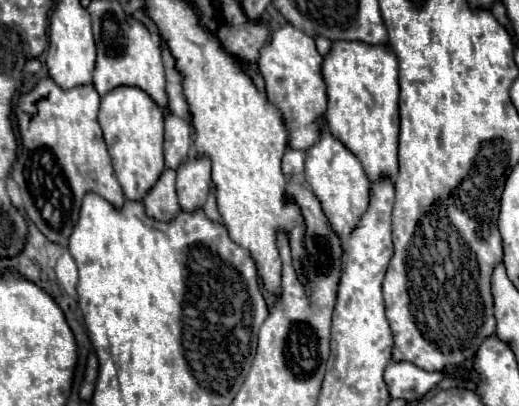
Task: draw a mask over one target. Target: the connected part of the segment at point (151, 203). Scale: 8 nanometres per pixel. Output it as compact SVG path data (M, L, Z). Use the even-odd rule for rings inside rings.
M165 170L151 192L143 198L143 206L149 218L159 222L171 222L179 212L177 194L175 194L175 172Z

